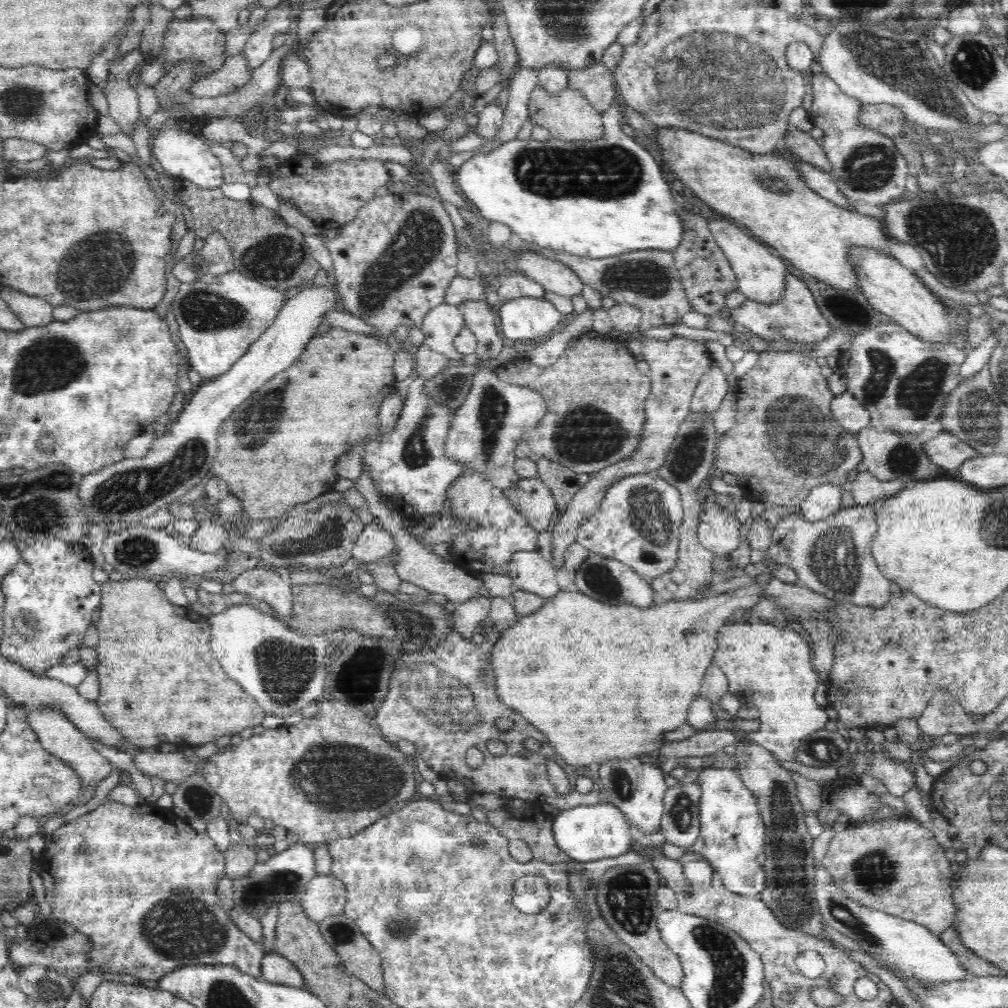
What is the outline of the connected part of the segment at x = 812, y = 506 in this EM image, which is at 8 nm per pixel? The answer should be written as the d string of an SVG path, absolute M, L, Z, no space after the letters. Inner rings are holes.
M847 481L845 485L820 485L812 489L810 494L800 504L800 513L808 522L818 522L828 518L830 514L838 512L842 507L842 493L850 487Z

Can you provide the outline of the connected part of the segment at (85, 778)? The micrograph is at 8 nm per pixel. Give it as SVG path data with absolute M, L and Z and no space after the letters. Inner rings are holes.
M53 708L32 710L32 712L28 713L27 723L38 735L40 744L48 754L61 758L62 762L65 762L72 770L76 771L76 774L79 774L83 788L88 788L88 786L104 780L115 769L108 759L102 757L92 747L90 739L84 736L62 712L58 712L58 710L54 710Z

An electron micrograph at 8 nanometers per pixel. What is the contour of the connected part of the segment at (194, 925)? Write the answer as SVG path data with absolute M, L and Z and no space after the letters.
M108 801L99 805L95 810L82 815L48 836L42 855L38 860L39 873L44 879L45 898L51 905L51 916L62 922L76 926L76 930L90 937L94 943L92 959L94 966L102 971L112 974L130 974L145 984L154 984L174 969L191 965L232 965L251 977L262 979L261 962L265 951L262 942L257 943L246 933L242 932L231 920L228 910L222 908L217 895L218 881L225 876L225 854L216 849L207 832L196 832L190 827L187 819L179 817L171 809L163 809L155 803L139 802L137 805L128 806L121 802Z

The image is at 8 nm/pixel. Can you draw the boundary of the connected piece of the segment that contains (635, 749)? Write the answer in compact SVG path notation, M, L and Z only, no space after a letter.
M772 572L760 574L750 586L744 586L730 593L705 597L704 599L674 600L670 602L658 602L646 609L638 609L632 605L604 604L580 592L562 592L548 598L546 604L537 610L535 614L520 617L510 628L502 632L491 650L491 664L489 671L492 673L495 684L495 694L508 709L515 710L524 717L536 730L543 734L548 744L554 749L557 759L561 763L575 768L595 768L609 761L627 761L629 758L640 757L646 752L654 755L658 749L665 745L664 732L672 732L678 726L687 721L690 704L699 696L704 675L713 662L714 651L718 648L718 630L728 624L729 617L738 609L750 610L765 598L766 586L774 579Z

